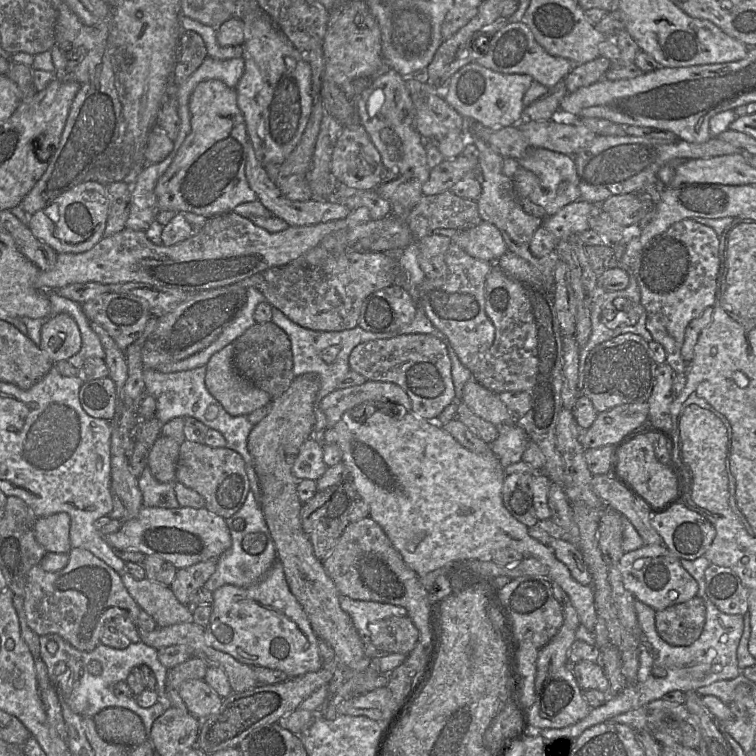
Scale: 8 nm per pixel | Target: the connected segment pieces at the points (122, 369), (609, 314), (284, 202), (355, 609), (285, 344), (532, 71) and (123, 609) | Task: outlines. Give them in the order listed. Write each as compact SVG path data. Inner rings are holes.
M90 322L90 326L98 336L104 349L104 361L109 369L108 377L115 383L119 402L119 393L128 377L128 368L124 352L117 346L115 341L102 326L95 322Z
M624 253L621 261L617 265L618 267L624 269L629 274L629 285L626 289L620 291L607 291L599 292L596 297L592 309L591 309L591 325L592 331L588 342L580 349L580 363L579 363L579 378L578 378L578 390L579 395L582 391L582 384L584 380L584 369L586 364L586 358L591 350L598 344L601 344L611 338L625 333L634 333L643 337L648 343L653 340L651 333L646 328L646 318L647 313L640 301L640 289L637 284L637 280L632 273L632 264L634 259L628 258ZM628 312L640 313L640 317L636 324L630 325L630 316Z
M249 139L245 175L249 186L257 195L258 201L260 201L273 216L284 220L289 226L304 226L345 219L351 212L345 205L329 200L312 198L307 201L292 201L286 198L275 185L274 181L270 179L266 166L257 159Z
M340 596L340 606L351 617L363 641L365 654L371 659L377 657L378 650L370 640L370 624L390 616L407 616L407 610L401 606L374 601L353 600L347 596Z
M272 322L255 323L234 343L233 363L236 371L259 389L267 392L271 399L281 396L295 378L291 341L284 330Z
M523 21L502 27L491 40L487 52L477 56L475 63L498 73L530 75L549 90L564 81L574 67L568 59L547 53Z
M82 548L68 552L67 565L55 572L33 566L27 579L23 609L28 627L39 637L57 634L74 648L90 652L100 643L104 624L116 616L125 616L135 625L140 607L124 586L121 575Z

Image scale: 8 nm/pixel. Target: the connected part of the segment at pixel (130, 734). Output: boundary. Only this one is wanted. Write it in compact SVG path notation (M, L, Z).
M104 709L94 716L94 721L99 735L107 742L136 746L148 739L141 718L128 709Z

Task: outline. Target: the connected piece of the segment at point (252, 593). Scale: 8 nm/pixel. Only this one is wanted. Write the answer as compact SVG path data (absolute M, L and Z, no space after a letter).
M279 559L257 583L248 587L224 585L213 592L213 598L213 611L205 630L209 644L215 649L249 666L281 670L289 678L321 669L319 639L290 591Z

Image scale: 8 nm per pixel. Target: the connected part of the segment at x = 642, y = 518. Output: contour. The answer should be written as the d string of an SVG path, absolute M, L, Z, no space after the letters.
M608 474L594 475L591 483L594 492L606 505L632 523L645 544L663 544L663 539L651 525L652 515L637 505L631 493L622 484Z

